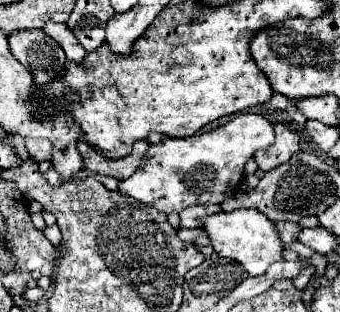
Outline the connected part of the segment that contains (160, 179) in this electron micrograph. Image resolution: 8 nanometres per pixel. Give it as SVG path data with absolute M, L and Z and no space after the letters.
M241 112L235 118L231 118L227 124L205 132L205 134L195 134L189 138L165 138L161 146L151 146L147 152L147 158L141 162L141 166L135 170L135 174L127 180L119 182L119 192L129 194L131 198L151 204L153 208L171 214L171 212L181 212L187 206L193 204L223 204L225 200L235 197L229 195L229 188L237 189L241 185L244 177L245 162L257 152L265 150L273 144L273 122L269 122L261 114L253 112Z

